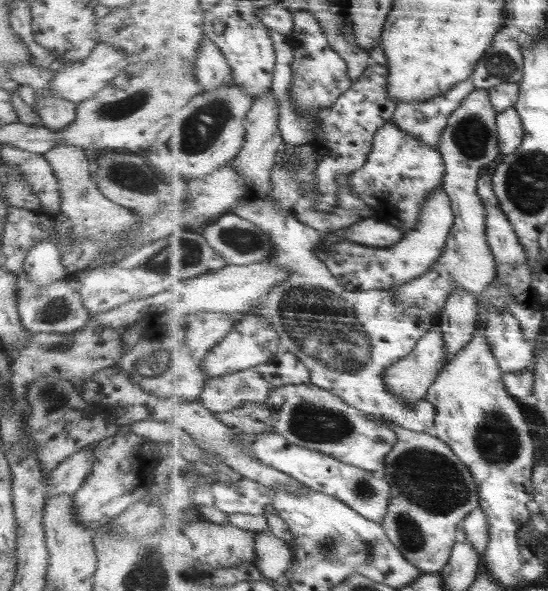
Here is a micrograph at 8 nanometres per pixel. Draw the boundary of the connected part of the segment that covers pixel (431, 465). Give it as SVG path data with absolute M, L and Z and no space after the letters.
M381 422L380 424L399 433L398 446L387 456L385 478L391 484L392 498L387 517L381 520L381 524L387 529L392 542L399 545L408 561L418 565L423 572L441 573L451 563L455 546L458 544L456 543L456 536L458 536L456 530L458 530L458 526L463 526L469 541L480 555L484 556L489 549L491 526L487 517L488 513L481 507L482 497L479 484L476 482L471 468L464 464L464 461L447 441L438 436L402 428L390 422Z

